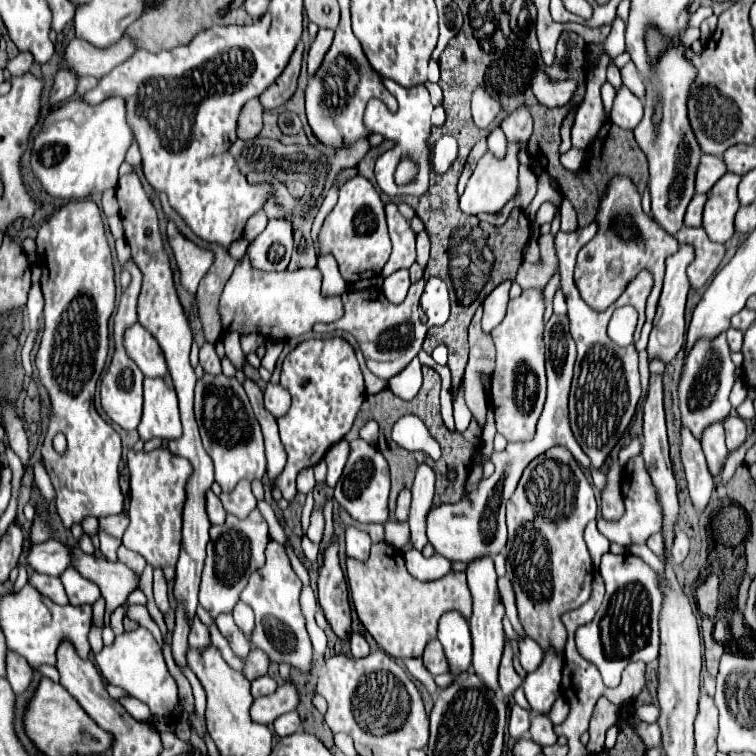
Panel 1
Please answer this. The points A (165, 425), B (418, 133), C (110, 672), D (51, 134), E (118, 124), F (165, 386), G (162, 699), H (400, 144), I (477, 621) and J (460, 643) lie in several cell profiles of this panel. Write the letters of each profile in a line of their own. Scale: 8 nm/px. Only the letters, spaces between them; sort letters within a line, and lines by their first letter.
A F
B H
C G
D E
I
J

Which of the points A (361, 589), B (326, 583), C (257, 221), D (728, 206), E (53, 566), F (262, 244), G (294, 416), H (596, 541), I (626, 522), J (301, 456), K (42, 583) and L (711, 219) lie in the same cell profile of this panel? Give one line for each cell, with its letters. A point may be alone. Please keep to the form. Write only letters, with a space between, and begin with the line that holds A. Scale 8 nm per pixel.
A
B
C
D L
E
F
G J
H
I
K

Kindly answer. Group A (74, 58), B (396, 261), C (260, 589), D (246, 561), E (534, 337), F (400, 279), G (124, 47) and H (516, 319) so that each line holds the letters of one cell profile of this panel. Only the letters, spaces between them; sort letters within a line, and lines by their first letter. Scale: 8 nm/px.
A G
B
C
D
E H
F

